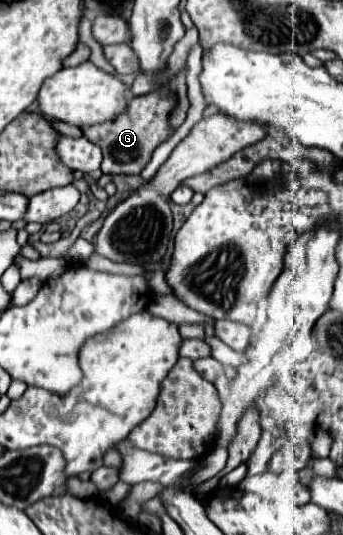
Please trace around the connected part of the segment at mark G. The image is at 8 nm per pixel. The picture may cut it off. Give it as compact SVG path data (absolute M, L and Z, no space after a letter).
M149 93L143 97L133 97L129 101L129 111L119 115L115 121L103 125L83 127L83 135L103 149L103 173L109 175L139 175L141 169L149 163L151 153L163 141L167 141L175 129L169 125L169 115L177 107L177 95L159 95Z

